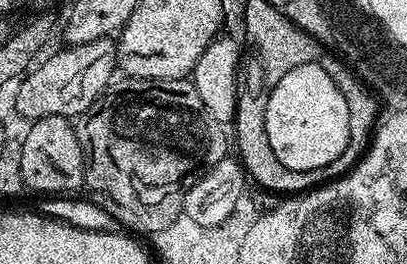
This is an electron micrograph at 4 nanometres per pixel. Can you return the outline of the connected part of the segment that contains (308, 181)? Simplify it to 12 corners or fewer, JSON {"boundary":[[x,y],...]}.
{"boundary":[[241,89],[230,123],[245,175],[276,196],[325,185],[356,165],[350,138],[322,168],[291,170],[272,158],[268,90]]}

